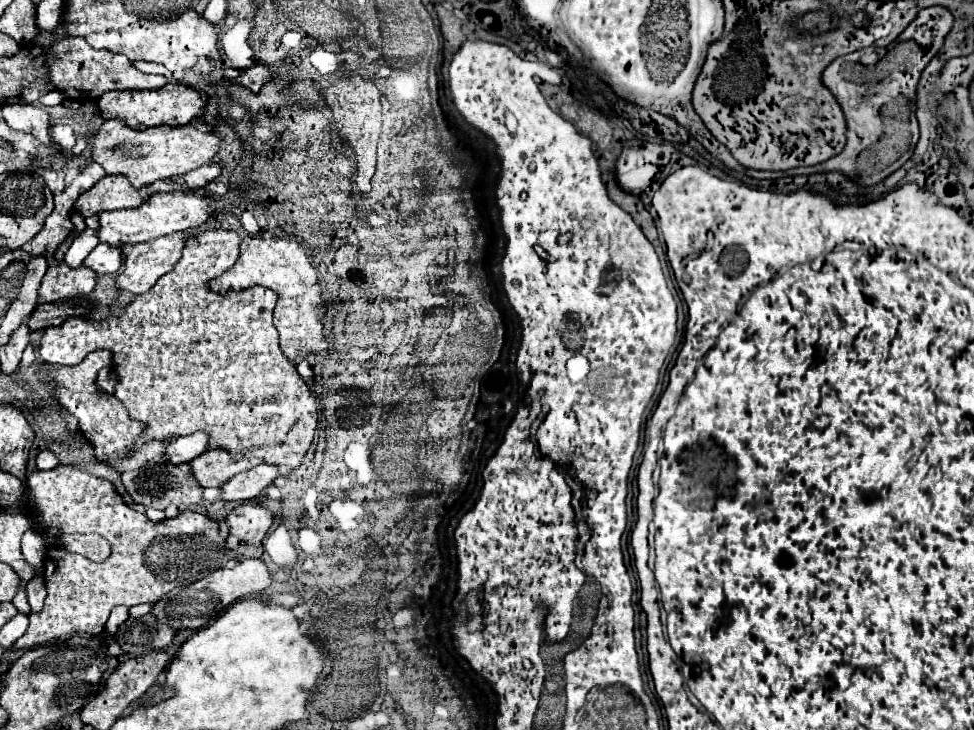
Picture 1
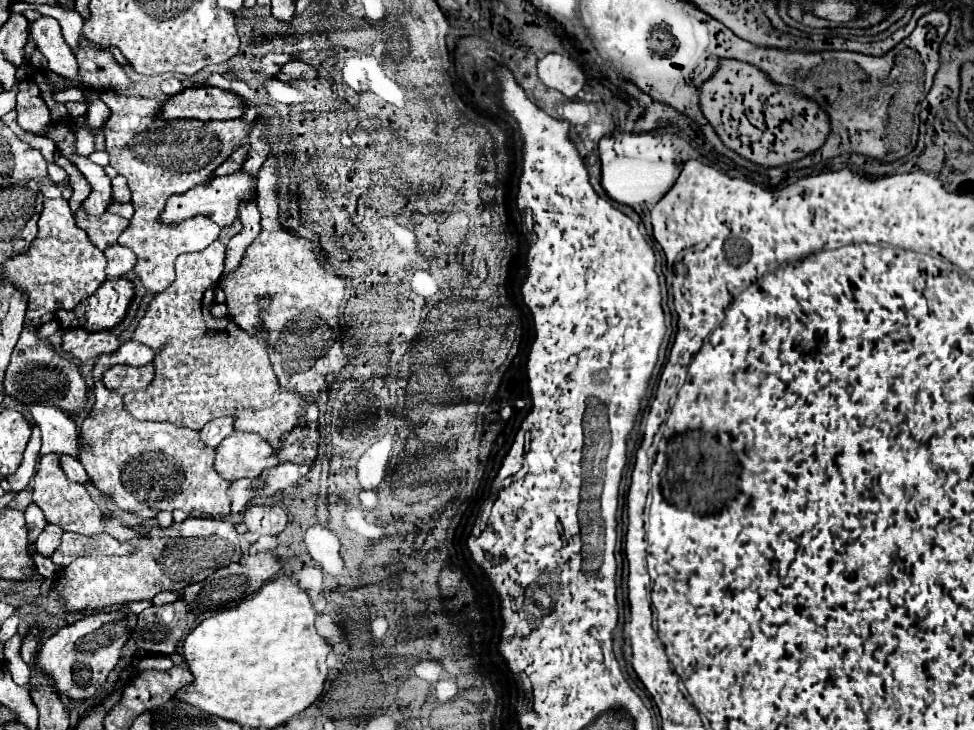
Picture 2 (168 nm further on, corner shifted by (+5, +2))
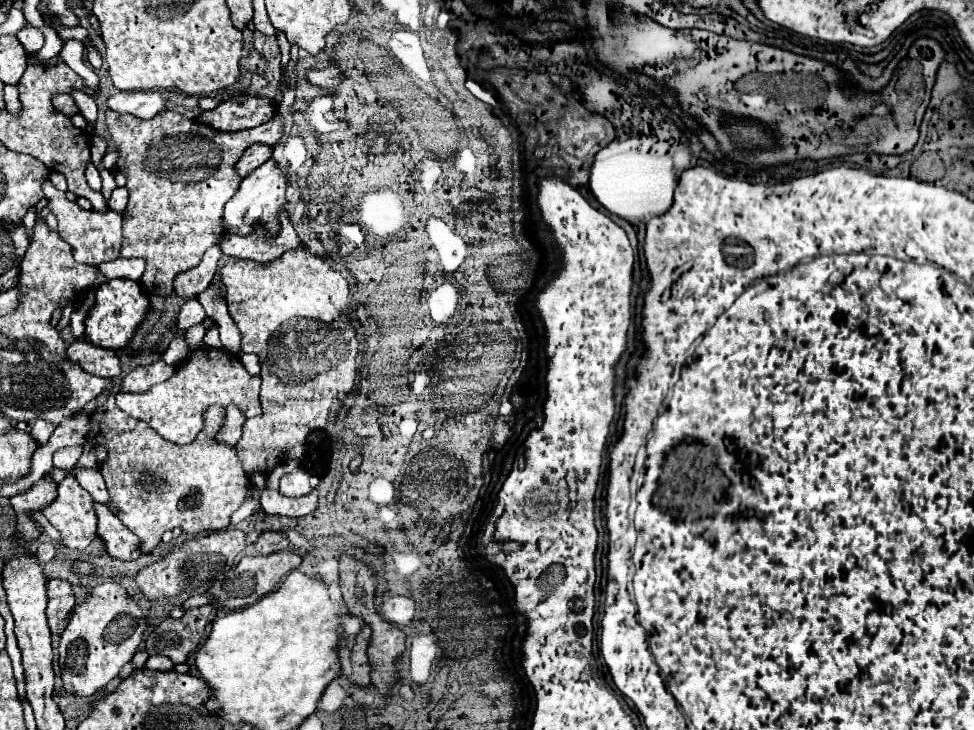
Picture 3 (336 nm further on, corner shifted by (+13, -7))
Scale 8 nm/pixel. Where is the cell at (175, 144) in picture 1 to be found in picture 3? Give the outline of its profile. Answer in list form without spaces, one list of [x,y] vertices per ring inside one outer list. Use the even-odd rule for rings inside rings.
[[[112,109],[106,111],[106,125],[110,133],[110,141],[116,147],[118,159],[122,167],[118,169],[126,175],[126,189],[130,193],[128,207],[124,211],[124,241],[120,249],[120,257],[140,257],[146,261],[146,271],[140,277],[140,285],[146,293],[168,297],[172,293],[174,275],[196,267],[200,263],[204,251],[216,243],[220,243],[222,229],[222,209],[224,203],[234,195],[240,185],[240,175],[234,173],[236,159],[240,159],[242,151],[252,143],[276,143],[280,137],[282,121],[274,117],[268,123],[262,123],[254,129],[244,129],[236,133],[224,133],[210,129],[204,123],[186,119],[174,111],[160,111],[150,121],[144,121],[134,115],[116,113]]]

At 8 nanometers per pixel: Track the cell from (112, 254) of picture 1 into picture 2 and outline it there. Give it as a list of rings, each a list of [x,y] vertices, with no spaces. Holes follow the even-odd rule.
[[[114,244],[108,250],[104,250],[104,256],[108,260],[108,266],[106,266],[108,278],[120,278],[136,266],[136,254],[120,244]]]

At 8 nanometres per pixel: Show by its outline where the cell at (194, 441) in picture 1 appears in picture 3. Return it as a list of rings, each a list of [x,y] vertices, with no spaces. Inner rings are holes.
[[[226,407],[226,415],[224,415],[224,423],[220,427],[220,431],[216,433],[216,439],[220,443],[226,443],[226,445],[236,445],[240,435],[242,435],[242,425],[244,425],[244,415],[240,413],[238,407]]]

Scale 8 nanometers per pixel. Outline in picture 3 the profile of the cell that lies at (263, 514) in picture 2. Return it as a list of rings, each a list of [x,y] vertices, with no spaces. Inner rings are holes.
[[[264,531],[258,537],[258,541],[254,543],[254,547],[260,555],[270,555],[270,553],[276,553],[276,551],[284,551],[288,547],[288,539],[282,533],[276,533],[276,531]]]

